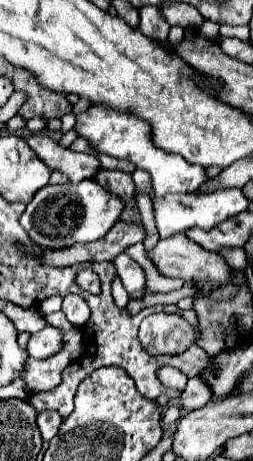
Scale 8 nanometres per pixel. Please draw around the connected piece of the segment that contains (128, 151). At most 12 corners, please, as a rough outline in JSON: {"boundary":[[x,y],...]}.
{"boundary":[[93,104],[77,132],[151,174],[155,194],[195,192],[205,168],[155,148],[147,120]]}

